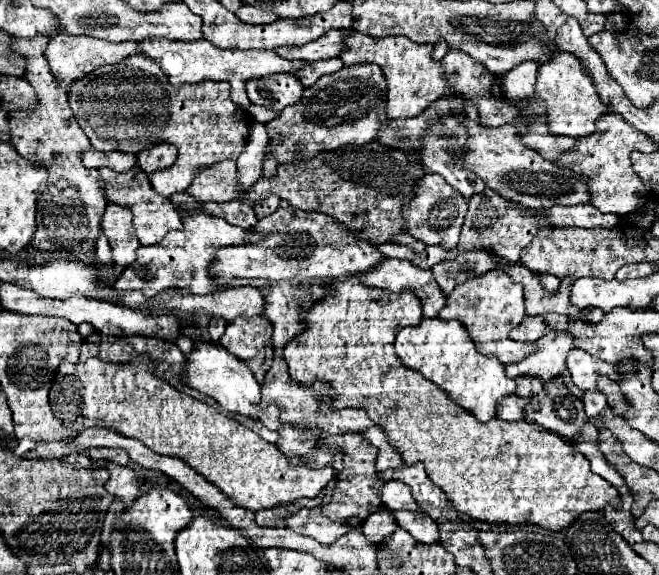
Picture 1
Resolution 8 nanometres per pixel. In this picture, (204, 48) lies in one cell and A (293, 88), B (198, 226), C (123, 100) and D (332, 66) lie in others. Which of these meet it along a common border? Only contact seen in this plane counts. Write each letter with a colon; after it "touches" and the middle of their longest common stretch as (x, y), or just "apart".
A: touches (261, 77)
B: apart
C: touches (194, 84)
D: touches (302, 68)

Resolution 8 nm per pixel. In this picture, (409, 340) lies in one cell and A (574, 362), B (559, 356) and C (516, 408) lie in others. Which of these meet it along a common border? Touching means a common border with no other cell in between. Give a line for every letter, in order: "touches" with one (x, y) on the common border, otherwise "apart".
A: apart
B: touches (508, 374)
C: touches (501, 401)

